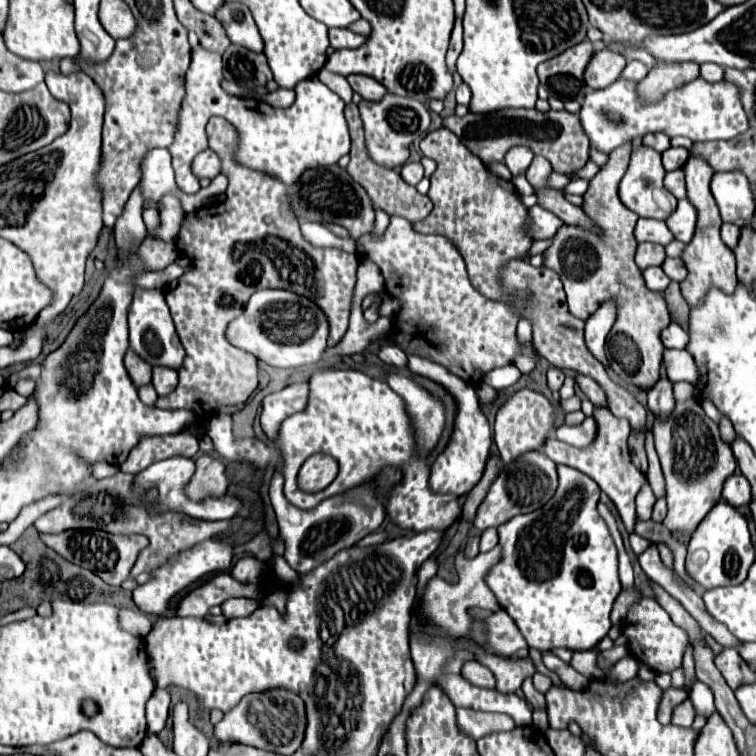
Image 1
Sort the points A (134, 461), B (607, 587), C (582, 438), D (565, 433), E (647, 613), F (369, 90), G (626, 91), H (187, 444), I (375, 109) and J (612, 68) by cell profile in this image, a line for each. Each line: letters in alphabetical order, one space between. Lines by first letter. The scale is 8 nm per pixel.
A H
B
C D
E
F
G
I
J

